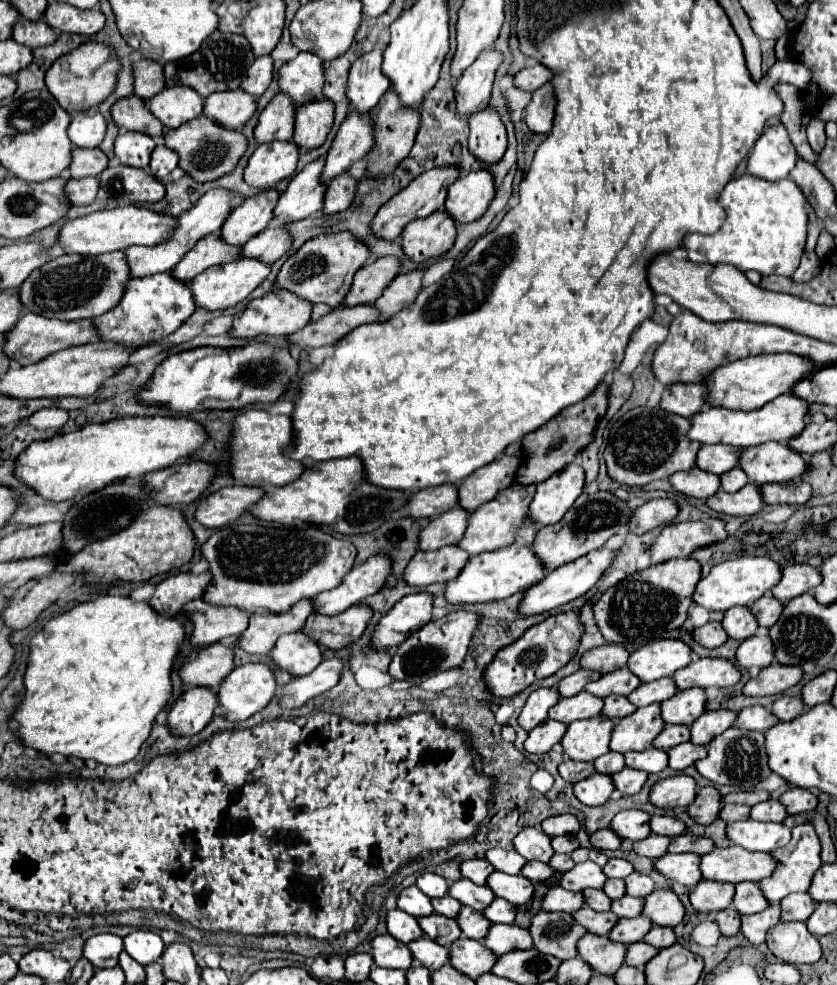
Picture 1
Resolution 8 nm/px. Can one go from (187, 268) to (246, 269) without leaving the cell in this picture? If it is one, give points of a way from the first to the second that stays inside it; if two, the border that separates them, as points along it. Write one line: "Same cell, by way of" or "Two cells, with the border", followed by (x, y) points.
Two cells, with the border (188, 283), (195, 276), (202, 274), (213, 266), (228, 264), (242, 257)

